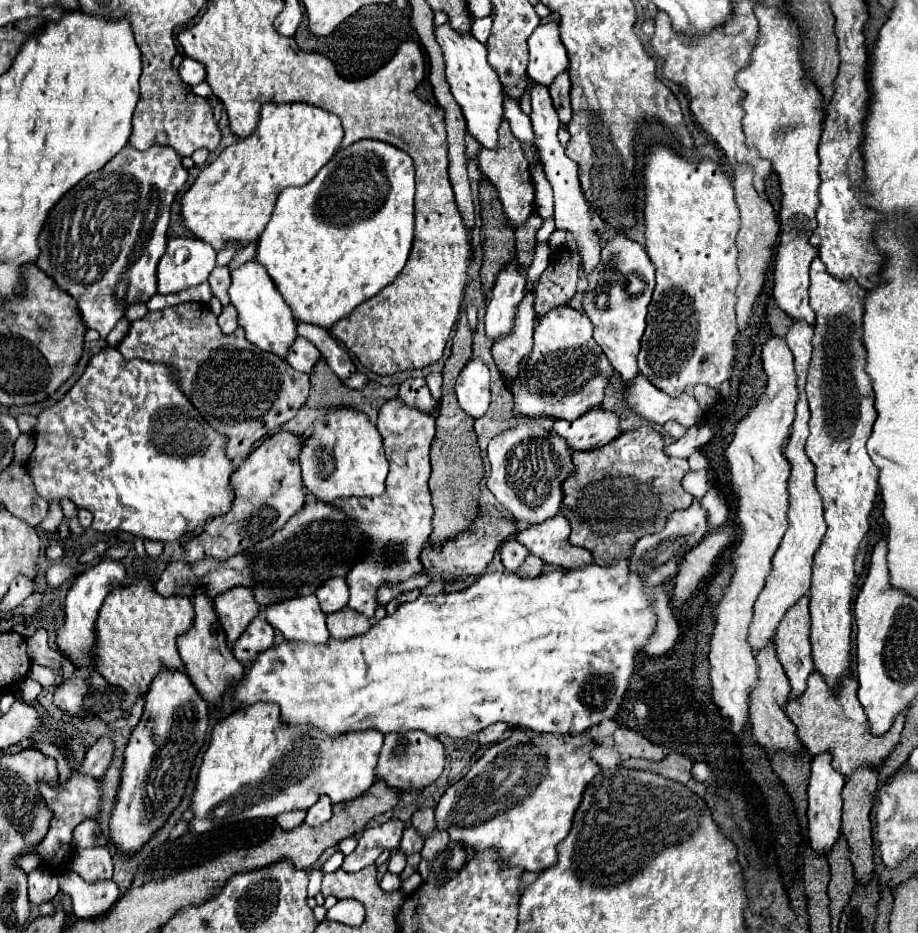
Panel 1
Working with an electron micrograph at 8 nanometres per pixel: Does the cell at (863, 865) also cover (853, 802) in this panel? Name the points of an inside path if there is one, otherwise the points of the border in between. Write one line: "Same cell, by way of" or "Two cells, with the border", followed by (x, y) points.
Same cell, by way of (857, 848)

